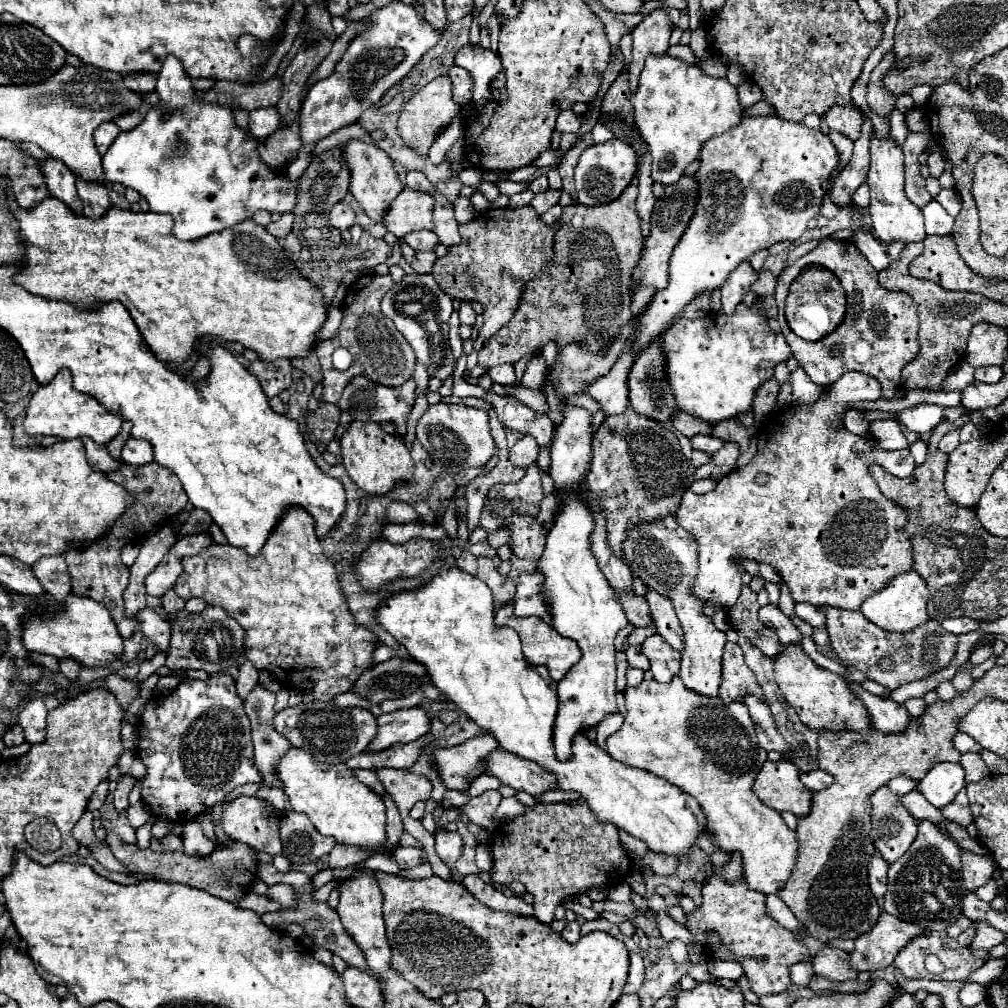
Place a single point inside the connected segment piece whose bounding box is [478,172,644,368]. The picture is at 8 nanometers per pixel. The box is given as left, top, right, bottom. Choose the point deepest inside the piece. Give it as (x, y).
(584, 296)

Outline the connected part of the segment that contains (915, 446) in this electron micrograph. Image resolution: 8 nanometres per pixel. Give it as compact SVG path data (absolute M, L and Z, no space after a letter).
M918 438L918 440L912 442L908 448L910 448L910 452L912 452L916 464L922 464L924 458L926 458L926 442L924 442L922 438Z

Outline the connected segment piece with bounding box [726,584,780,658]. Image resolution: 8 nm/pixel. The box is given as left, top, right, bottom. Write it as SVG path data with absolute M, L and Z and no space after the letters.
M744 584L736 604L726 610L728 624L732 630L736 630L740 636L750 640L756 648L772 658L780 652L780 640L772 630L762 626L762 622L758 620L758 608L760 604L756 600L756 594L750 590L750 586Z

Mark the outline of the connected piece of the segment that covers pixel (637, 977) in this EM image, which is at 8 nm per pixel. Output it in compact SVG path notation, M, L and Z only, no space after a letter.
M630 954L630 972L628 972L628 982L624 986L624 994L636 994L640 986L644 984L644 962L638 954Z

